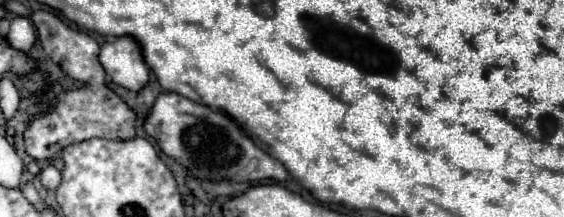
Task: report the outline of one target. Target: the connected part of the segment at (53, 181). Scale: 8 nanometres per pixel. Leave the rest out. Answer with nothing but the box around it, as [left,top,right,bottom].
[40,166,62,190]

